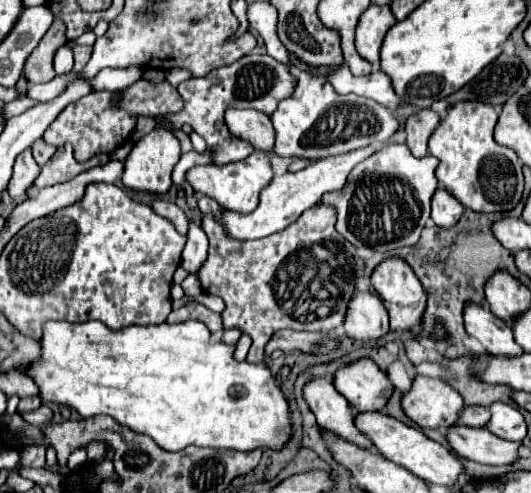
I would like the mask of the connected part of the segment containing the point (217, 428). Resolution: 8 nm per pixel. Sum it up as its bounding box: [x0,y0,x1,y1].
[22,321,290,451]

